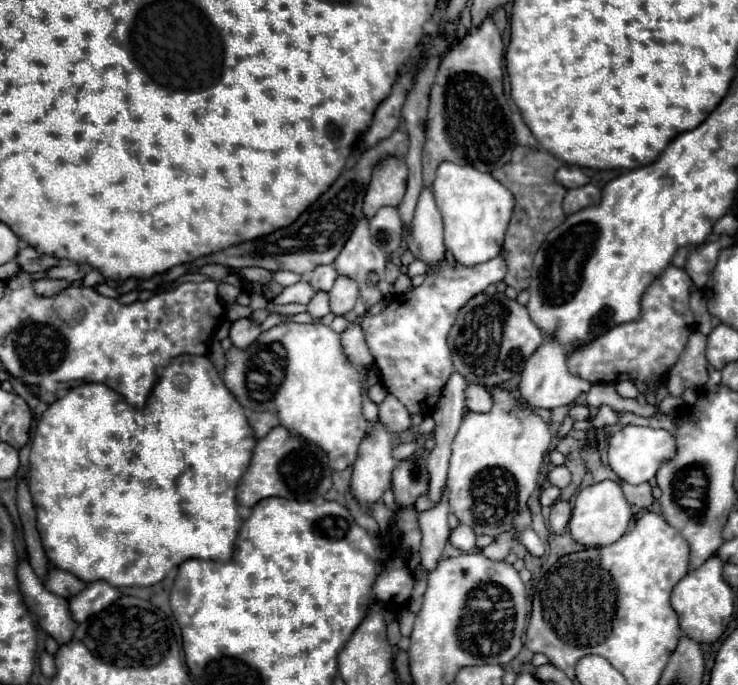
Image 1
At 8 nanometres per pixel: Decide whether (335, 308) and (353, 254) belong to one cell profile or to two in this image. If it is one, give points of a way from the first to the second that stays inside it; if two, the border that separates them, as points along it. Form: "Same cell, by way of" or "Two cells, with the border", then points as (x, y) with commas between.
Two cells, with the border (339, 275), (352, 277), (352, 280), (355, 280), (357, 282), (359, 288), (359, 298), (357, 304), (355, 305), (355, 308), (346, 317)

